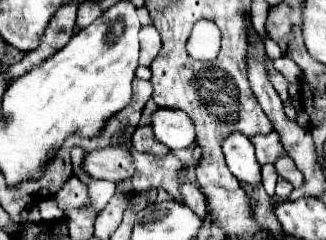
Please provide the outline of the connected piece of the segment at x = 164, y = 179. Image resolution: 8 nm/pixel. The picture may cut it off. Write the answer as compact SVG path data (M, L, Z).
M122 144L128 146L134 158L136 172L132 178L118 182L118 192L140 192L150 188L164 188L168 194L180 194L180 174L182 170L188 168L178 156L168 152L166 156L152 156L152 154L140 154L132 148L132 144Z

